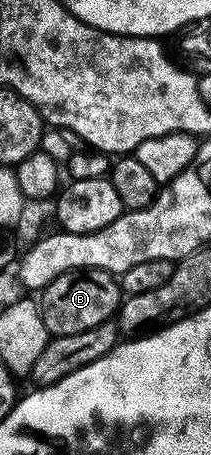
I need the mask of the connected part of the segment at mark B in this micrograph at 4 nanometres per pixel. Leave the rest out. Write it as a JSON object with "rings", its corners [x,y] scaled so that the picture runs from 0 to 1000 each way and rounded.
{"rings":[[[479,591],[313,596],[284,609],[265,609],[265,618],[246,618],[218,631],[204,631],[190,642],[199,703],[242,738],[398,732],[398,723],[436,723],[479,710],[526,708],[545,699],[559,677],[573,675],[583,655],[588,642],[564,615],[526,604],[517,596],[483,596]]]}

